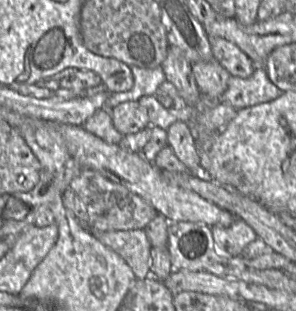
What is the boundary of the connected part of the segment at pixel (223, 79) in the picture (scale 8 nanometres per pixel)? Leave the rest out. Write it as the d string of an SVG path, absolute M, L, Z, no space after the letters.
M215 58L193 63L191 69L203 97L218 99L227 89L231 74Z

